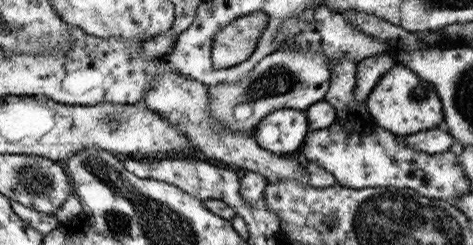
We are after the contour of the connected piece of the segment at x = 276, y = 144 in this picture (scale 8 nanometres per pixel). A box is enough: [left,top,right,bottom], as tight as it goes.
[253,109,309,153]

